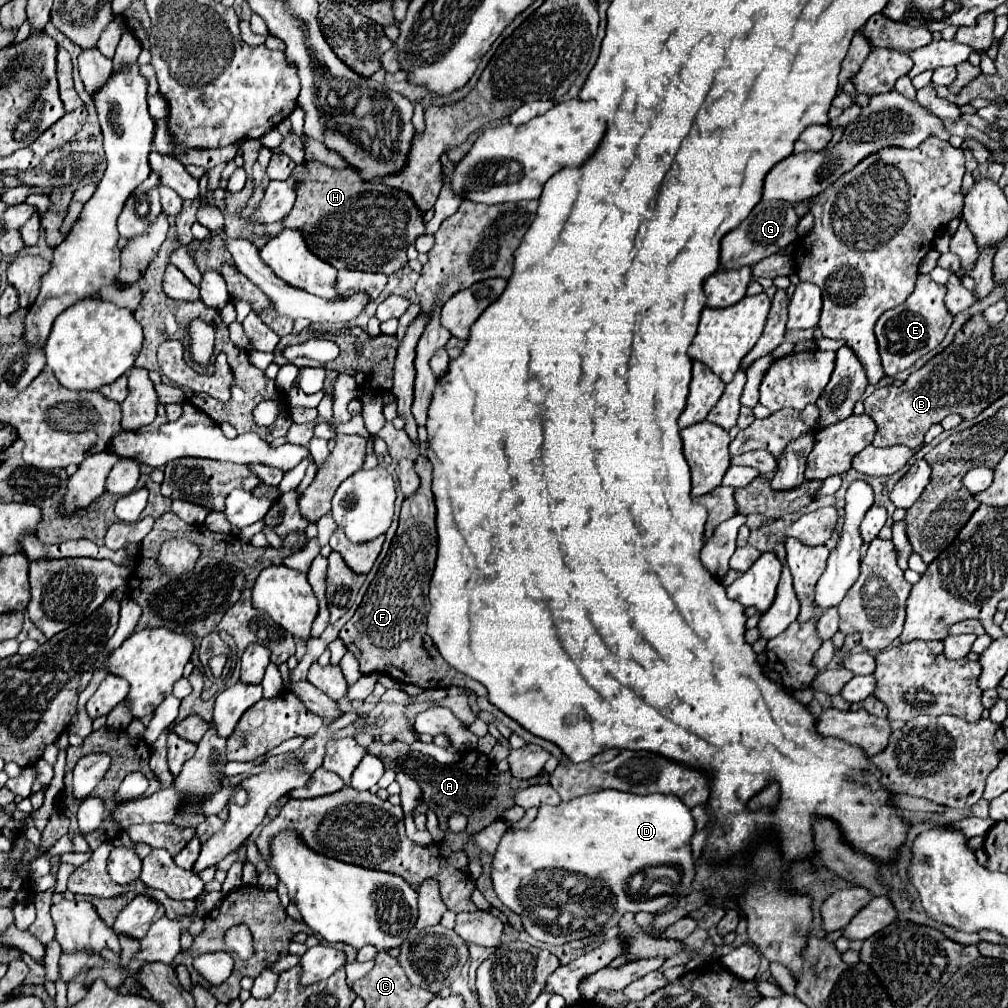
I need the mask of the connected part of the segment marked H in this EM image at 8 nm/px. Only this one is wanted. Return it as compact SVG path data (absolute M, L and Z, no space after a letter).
M307 161L303 165L297 165L293 173L299 173L303 167L309 171L309 175L303 177L297 185L297 201L291 213L283 219L285 227L297 227L305 231L307 245L311 245L311 251L315 251L315 255L319 255L321 259L327 259L327 263L337 269L357 269L391 275L407 265L407 247L415 241L417 235L425 233L425 213L417 207L409 193L391 189L377 181L363 181L353 171L331 169L319 161Z

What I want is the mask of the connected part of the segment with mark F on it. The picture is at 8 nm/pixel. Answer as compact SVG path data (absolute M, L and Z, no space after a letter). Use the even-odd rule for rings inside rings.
M419 455L415 459L415 469L421 477L421 485L411 497L407 497L403 501L399 527L397 527L395 539L389 547L389 553L385 555L375 579L371 581L371 585L363 597L363 603L357 607L355 615L343 625L339 637L343 639L345 647L359 659L359 669L365 675L381 673L381 675L387 675L401 683L411 683L411 685L417 685L423 689L439 689L439 673L449 673L449 677L453 677L453 683L473 689L477 693L477 697L481 697L481 695L487 695L487 689L479 681L473 681L473 679L465 677L463 673L457 673L449 663L445 663L441 659L441 655L439 655L439 661L435 661L425 647L425 625L427 625L427 613L429 613L429 581L433 575L435 559L437 559L437 527L435 527L437 511L435 511L435 507L431 507L431 503L435 501L433 491L431 491L431 479L433 479L431 461L423 455Z

